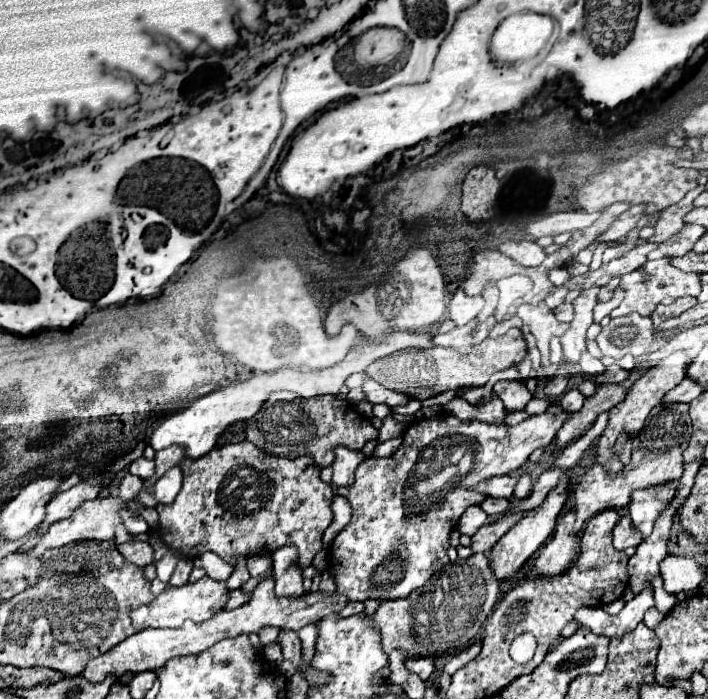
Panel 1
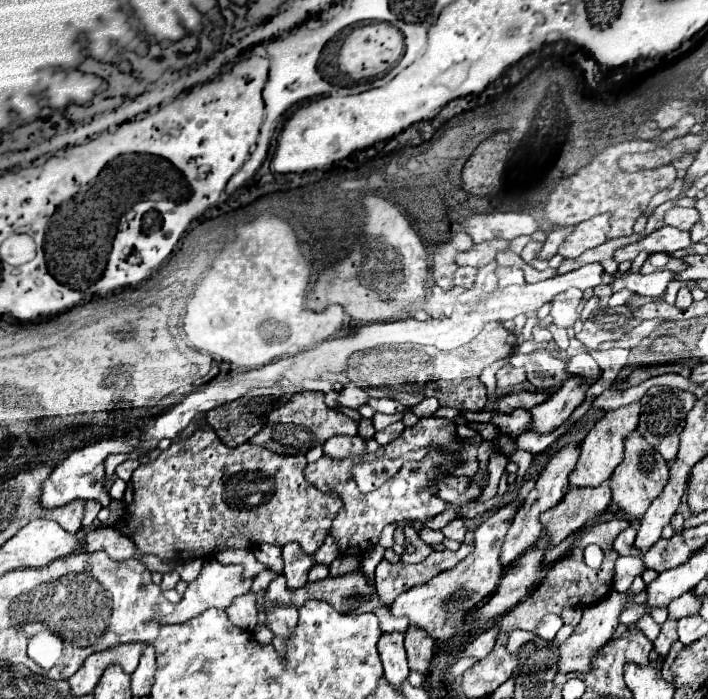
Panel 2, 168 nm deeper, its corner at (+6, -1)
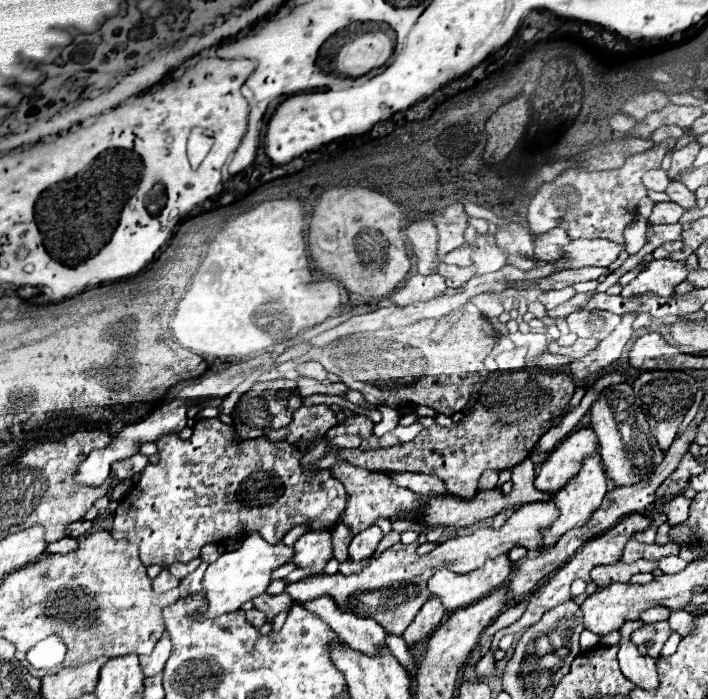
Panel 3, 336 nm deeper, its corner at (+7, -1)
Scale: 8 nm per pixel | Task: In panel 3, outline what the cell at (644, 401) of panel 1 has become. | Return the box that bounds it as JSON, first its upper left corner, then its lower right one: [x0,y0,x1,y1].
[544,452,608,548]

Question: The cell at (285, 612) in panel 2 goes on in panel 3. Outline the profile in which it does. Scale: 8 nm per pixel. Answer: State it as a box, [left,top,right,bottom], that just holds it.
[254,594,292,622]

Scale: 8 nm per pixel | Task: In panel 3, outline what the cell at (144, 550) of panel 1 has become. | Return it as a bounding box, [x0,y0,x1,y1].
[48,536,80,554]

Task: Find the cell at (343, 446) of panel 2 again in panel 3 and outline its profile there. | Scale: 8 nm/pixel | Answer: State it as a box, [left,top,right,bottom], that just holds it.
[326,414,374,440]

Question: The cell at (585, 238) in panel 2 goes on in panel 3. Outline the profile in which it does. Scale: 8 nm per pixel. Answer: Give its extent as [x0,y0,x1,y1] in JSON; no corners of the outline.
[536,228,570,262]

